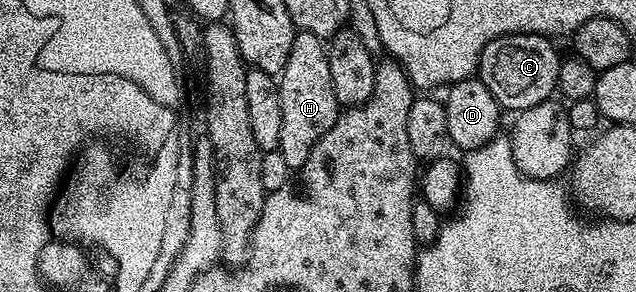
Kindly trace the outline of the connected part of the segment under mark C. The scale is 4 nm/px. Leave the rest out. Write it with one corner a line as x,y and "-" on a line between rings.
501,35
480,53
477,78
492,93
499,108
519,113
555,94
560,54
545,35

